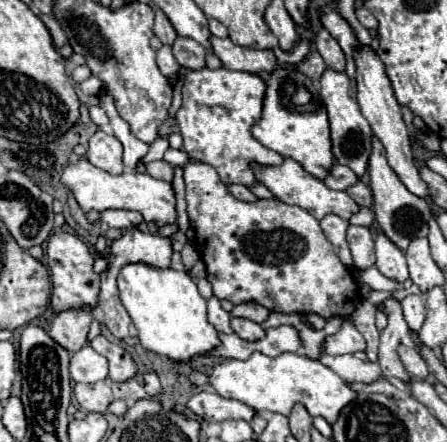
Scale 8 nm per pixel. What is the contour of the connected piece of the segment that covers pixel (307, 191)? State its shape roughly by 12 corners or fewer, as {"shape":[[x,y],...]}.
{"shape":[[293,159],[249,163],[275,199],[349,219],[359,207]]}

